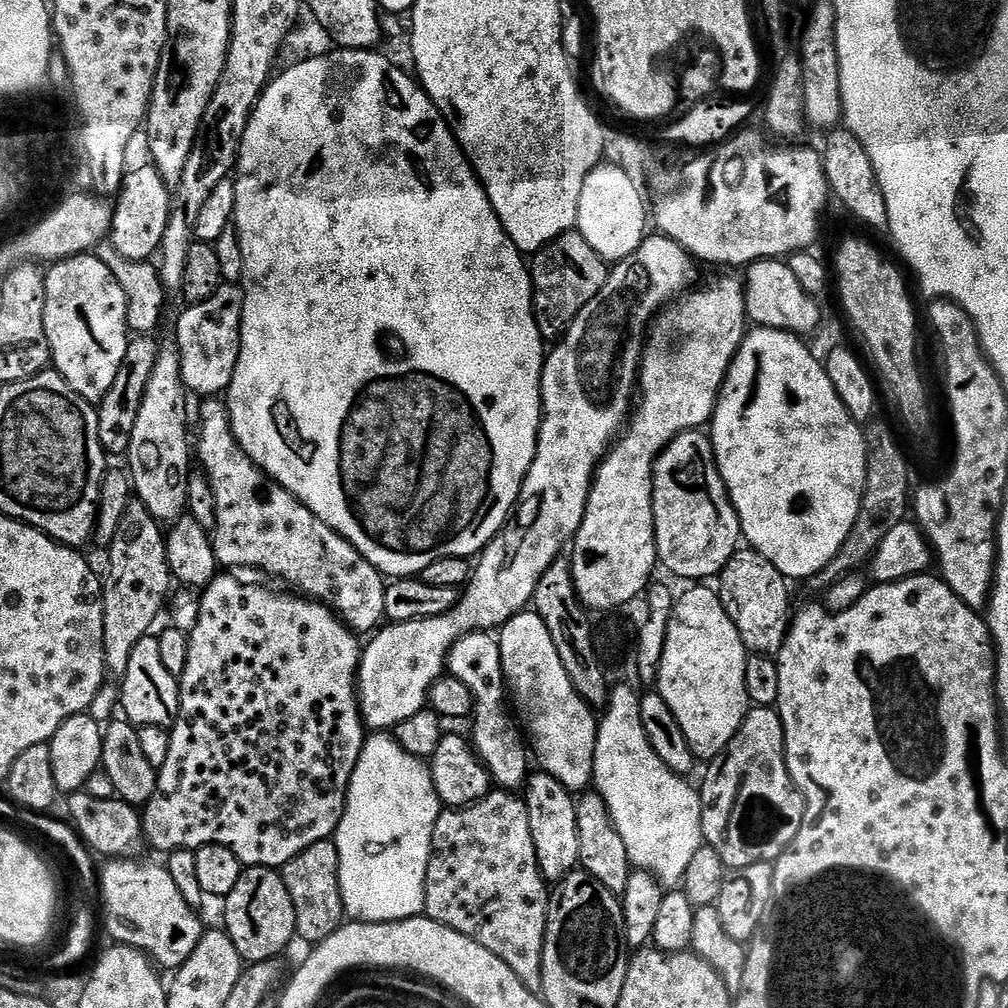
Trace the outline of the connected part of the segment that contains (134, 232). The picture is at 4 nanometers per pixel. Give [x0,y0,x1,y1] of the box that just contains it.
[111,166,170,261]

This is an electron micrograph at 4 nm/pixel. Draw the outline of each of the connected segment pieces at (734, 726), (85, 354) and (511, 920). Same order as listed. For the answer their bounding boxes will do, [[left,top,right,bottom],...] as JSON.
[[654,586,750,760],[44,254,130,402],[423,790,550,989]]

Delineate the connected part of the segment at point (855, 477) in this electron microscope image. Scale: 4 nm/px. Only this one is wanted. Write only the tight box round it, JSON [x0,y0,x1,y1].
[710,327,867,582]

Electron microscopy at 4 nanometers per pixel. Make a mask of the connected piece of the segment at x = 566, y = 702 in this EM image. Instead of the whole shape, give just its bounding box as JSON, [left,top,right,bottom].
[498,610,597,793]

